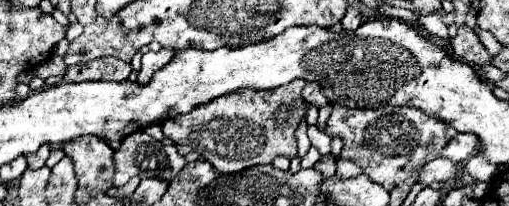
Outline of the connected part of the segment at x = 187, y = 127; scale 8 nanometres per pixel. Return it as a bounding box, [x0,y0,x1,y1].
[161,80,307,172]

